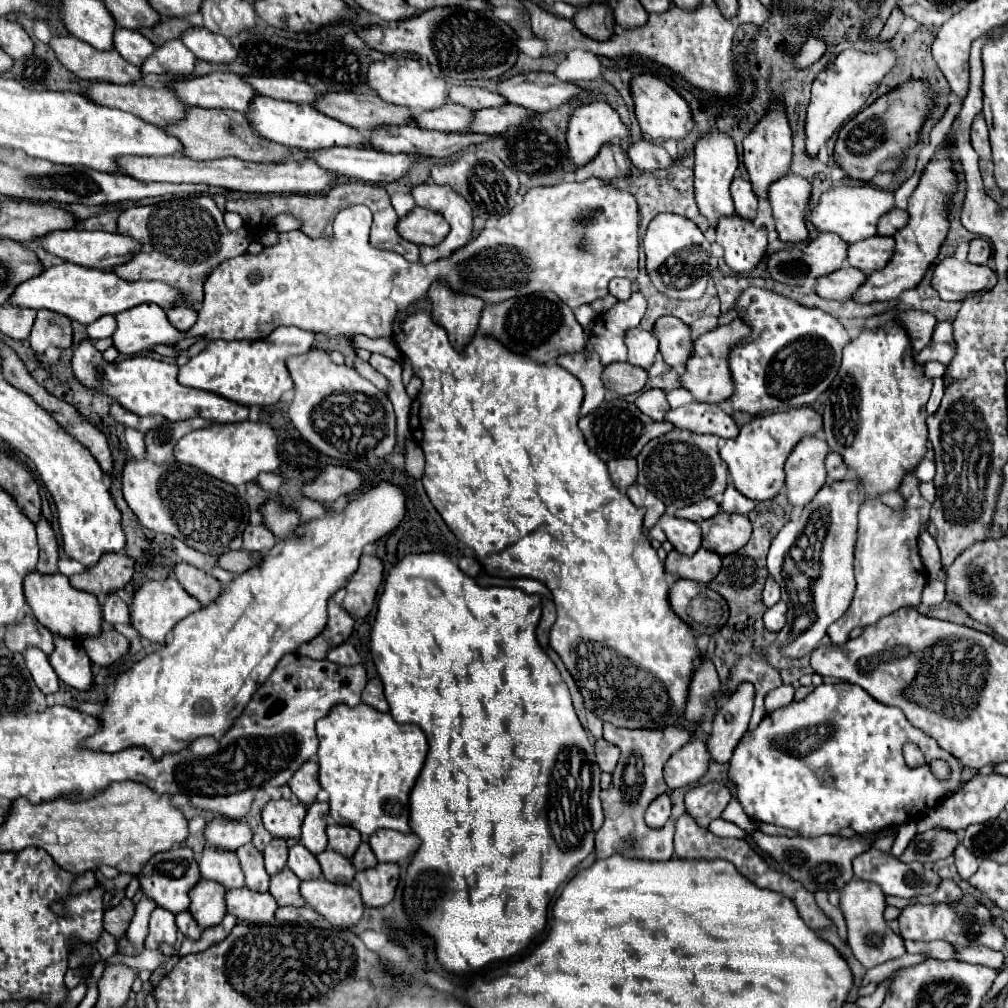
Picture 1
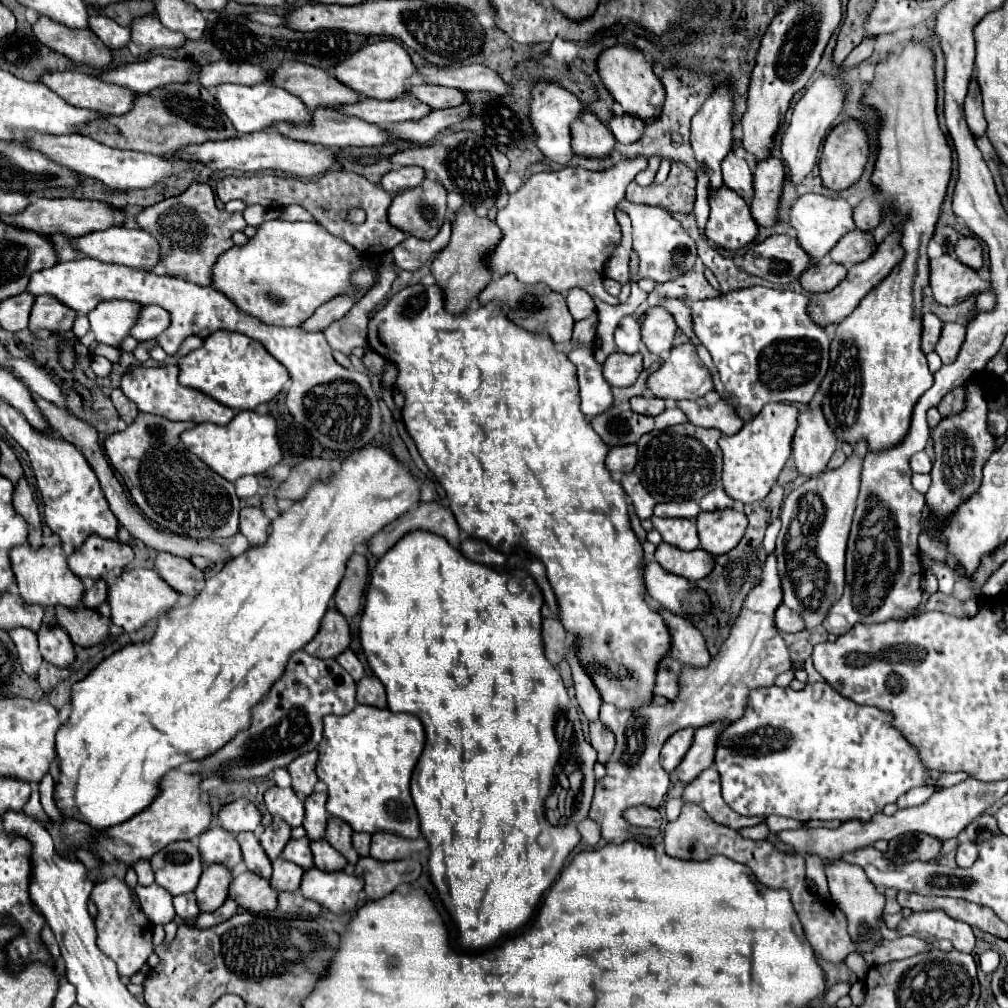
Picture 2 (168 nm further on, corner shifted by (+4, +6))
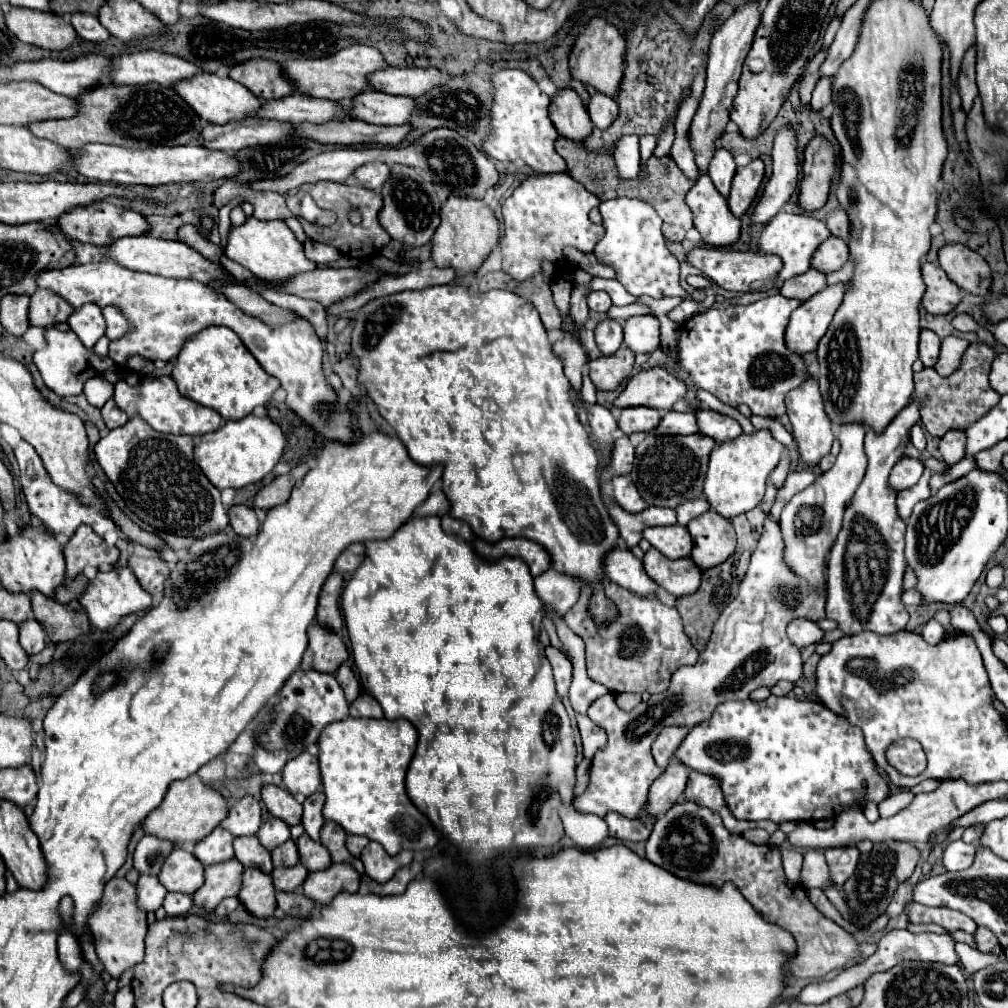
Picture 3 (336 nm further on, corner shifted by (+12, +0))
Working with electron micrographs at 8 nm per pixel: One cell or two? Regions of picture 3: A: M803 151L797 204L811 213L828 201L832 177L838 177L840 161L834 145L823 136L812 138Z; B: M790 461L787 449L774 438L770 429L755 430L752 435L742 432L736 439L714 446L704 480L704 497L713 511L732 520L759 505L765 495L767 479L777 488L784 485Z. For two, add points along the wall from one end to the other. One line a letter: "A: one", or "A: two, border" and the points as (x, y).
A: one
B: two, border (786, 453), (771, 470), (768, 475), (769, 478)

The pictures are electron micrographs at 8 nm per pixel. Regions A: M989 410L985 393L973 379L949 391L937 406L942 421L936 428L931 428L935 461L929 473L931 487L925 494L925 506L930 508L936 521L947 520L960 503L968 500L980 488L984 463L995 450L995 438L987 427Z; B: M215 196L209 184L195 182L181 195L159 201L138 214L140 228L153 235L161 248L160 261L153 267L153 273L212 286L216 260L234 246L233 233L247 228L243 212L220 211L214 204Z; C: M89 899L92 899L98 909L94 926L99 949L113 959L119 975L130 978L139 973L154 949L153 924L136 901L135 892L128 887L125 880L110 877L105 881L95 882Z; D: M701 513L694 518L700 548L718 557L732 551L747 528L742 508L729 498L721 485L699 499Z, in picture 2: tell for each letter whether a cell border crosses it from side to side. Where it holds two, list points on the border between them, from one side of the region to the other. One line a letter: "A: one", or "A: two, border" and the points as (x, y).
A: two, border (965, 384), (966, 395), (963, 410), (942, 418)
B: one
C: one
D: two, border (736, 507), (718, 509), (701, 512)

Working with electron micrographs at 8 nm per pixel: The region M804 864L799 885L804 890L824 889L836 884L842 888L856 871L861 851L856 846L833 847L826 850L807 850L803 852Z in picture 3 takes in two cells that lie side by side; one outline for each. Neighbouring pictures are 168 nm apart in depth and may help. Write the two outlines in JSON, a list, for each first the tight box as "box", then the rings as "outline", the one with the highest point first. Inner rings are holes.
[{"box":[824,846,861,888],"outline":[[[856,846],[833,847],[824,850],[831,877],[837,887],[842,888],[844,883],[851,879],[856,871],[861,851]]]},{"box":[799,850,835,890],"outline":[[[807,850],[803,852],[803,857],[804,864],[799,885],[804,890],[815,887],[824,889],[824,887],[832,887],[835,884],[832,880],[831,871],[829,871],[823,850]]]}]

